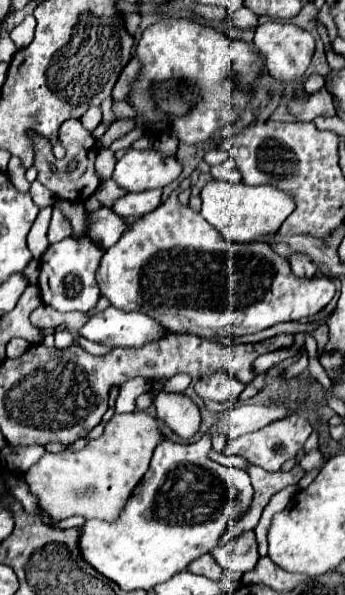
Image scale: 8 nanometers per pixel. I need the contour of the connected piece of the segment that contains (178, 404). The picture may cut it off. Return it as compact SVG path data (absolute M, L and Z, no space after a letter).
M160 391L154 397L154 405L158 419L162 419L176 435L192 437L198 431L200 411L188 395Z

